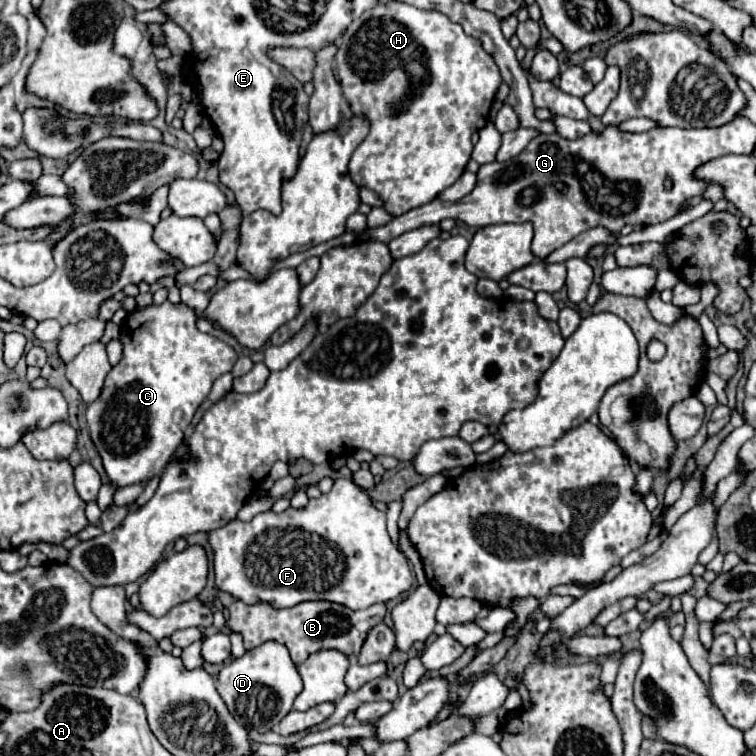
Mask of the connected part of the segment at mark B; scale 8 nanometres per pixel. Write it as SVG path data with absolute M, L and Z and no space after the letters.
M234 601L228 607L228 625L234 631L242 633L246 649L254 649L264 641L274 639L286 645L292 661L300 665L304 659L308 659L308 655L320 649L338 649L348 655L358 655L368 631L378 623L382 623L384 613L386 613L386 603L374 603L368 609L352 611L344 605L330 601L304 601L288 609L276 609L270 603L246 605L242 601Z

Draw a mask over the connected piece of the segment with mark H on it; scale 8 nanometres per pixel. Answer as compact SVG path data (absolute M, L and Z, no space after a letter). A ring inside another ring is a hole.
M388 1L388 3L378 3L376 7L364 11L364 15L360 19L356 19L346 33L342 35L342 41L338 45L338 53L336 53L336 67L338 67L338 77L340 77L340 85L344 91L346 101L350 103L352 113L364 113L370 119L370 133L368 137L356 147L352 159L350 159L350 177L356 185L360 187L368 187L372 191L376 191L380 195L380 199L384 201L384 209L392 215L402 215L414 207L420 207L428 201L432 201L440 191L444 191L446 187L450 187L452 183L456 183L456 179L464 173L466 163L470 161L470 153L472 153L472 133L482 129L488 123L488 111L490 105L494 101L494 95L502 83L500 79L500 69L496 67L492 55L488 55L488 51L484 51L484 47L480 47L480 39L466 35L464 29L458 23L452 23L444 13L440 11L424 11L418 9L414 5L406 5L400 1Z

